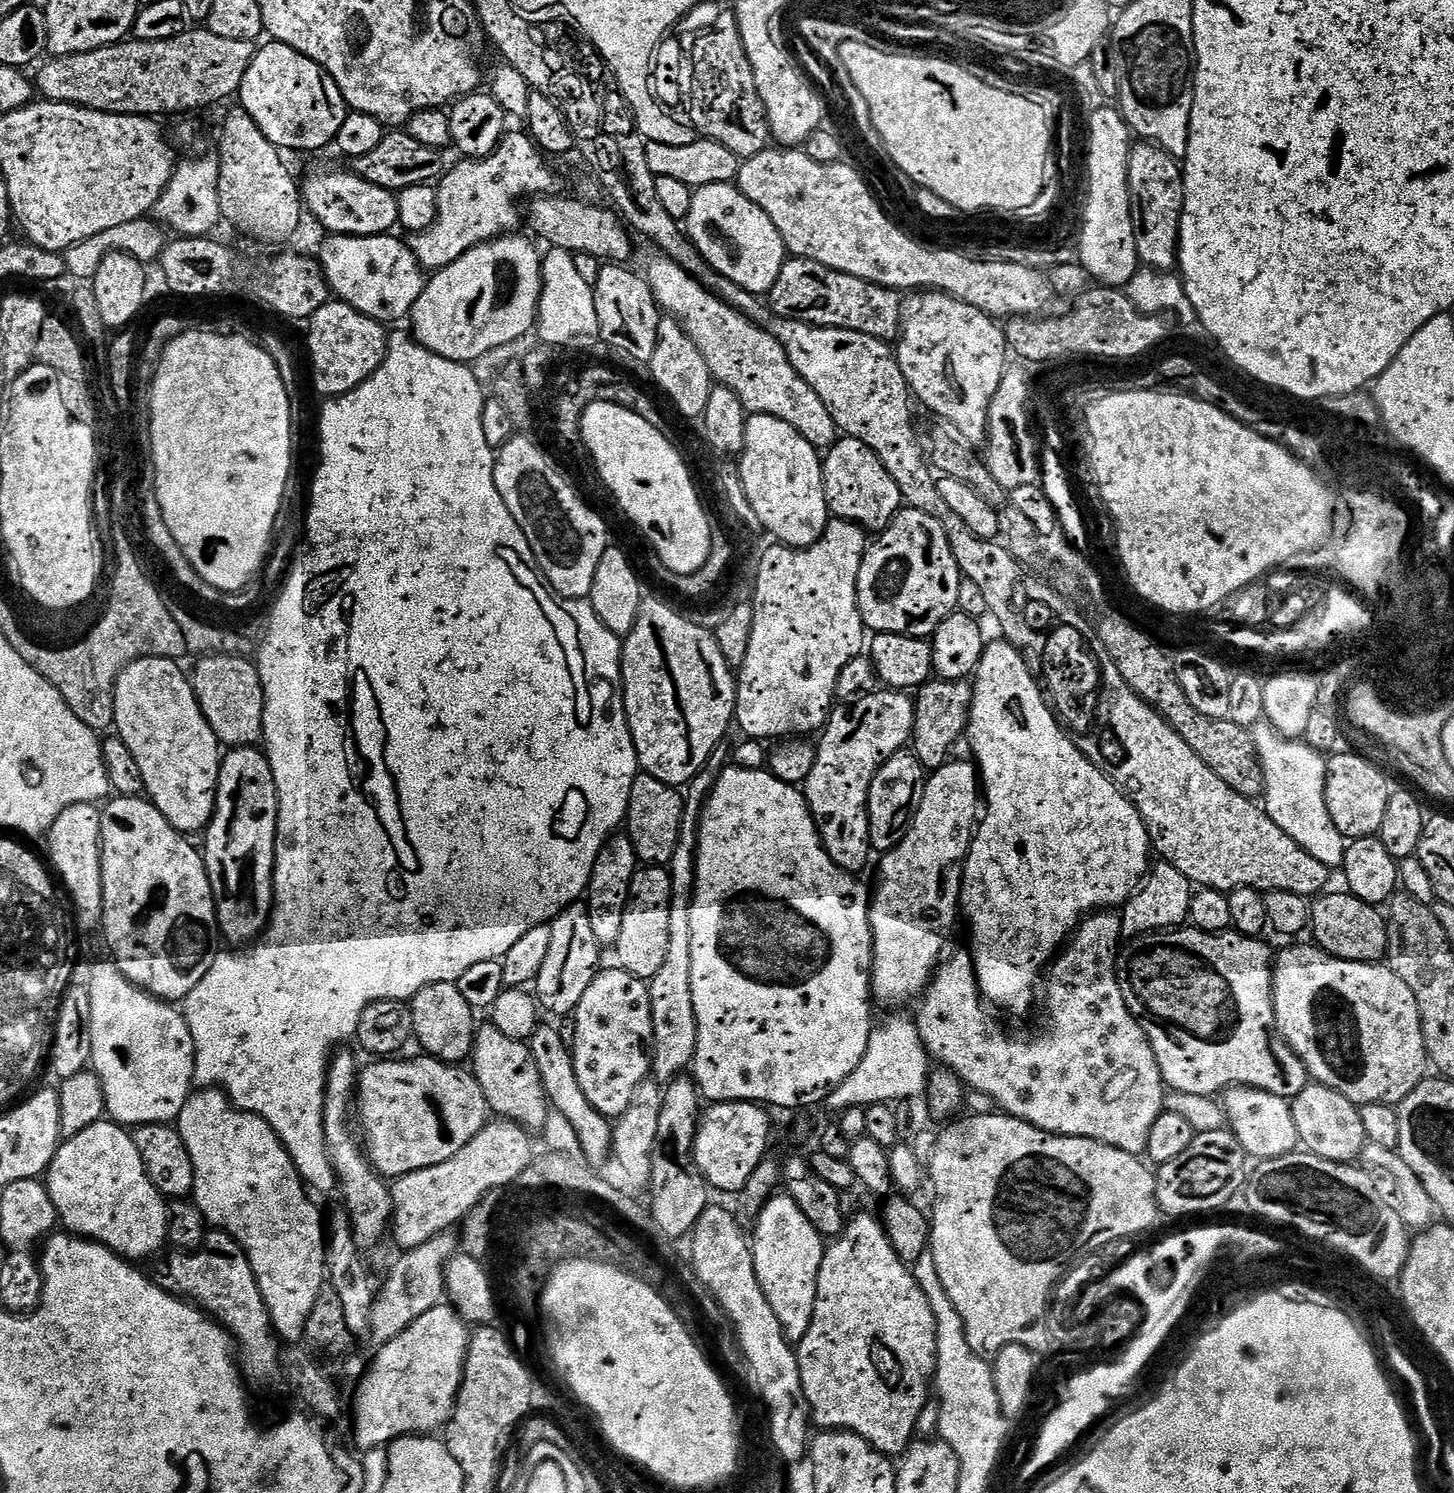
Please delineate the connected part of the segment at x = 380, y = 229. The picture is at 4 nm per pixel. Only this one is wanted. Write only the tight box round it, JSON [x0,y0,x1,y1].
[302,170,400,236]

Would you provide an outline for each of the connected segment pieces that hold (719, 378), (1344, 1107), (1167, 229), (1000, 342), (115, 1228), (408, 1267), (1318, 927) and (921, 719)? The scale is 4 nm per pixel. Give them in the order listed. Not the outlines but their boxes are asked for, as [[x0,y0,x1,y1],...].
[[646,254,838,450],[1291,1082,1366,1164],[1128,142,1184,272],[894,290,1010,445],[46,1118,169,1262],[370,1234,458,1346],[1311,891,1388,964],[910,678,972,770]]

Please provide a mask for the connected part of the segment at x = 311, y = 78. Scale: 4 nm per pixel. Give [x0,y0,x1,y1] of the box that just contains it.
[238,43,350,152]

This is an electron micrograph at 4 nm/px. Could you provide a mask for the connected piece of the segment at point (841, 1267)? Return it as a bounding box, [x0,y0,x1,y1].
[796,1216,938,1458]

